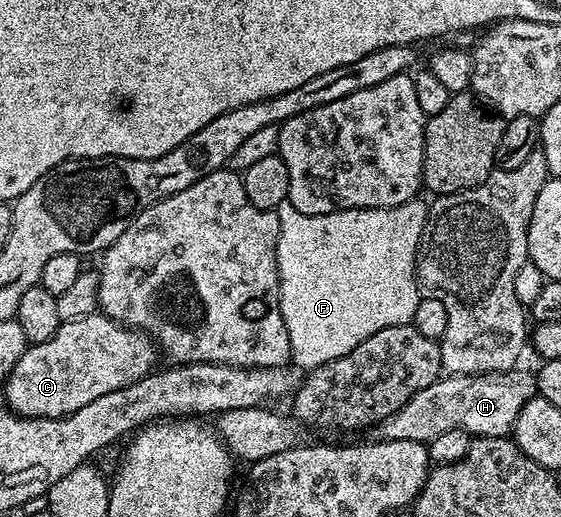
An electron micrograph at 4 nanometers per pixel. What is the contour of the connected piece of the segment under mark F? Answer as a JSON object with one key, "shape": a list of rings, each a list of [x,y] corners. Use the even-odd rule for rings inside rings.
{"shape":[[[416,197],[405,201],[401,205],[382,207],[381,209],[358,207],[357,209],[334,211],[324,215],[300,218],[298,220],[300,222],[299,227],[280,226],[279,240],[275,250],[275,260],[279,270],[279,308],[281,309],[281,317],[285,321],[285,329],[289,333],[289,341],[291,342],[290,362],[292,364],[296,363],[299,367],[305,367],[304,369],[325,365],[327,362],[357,349],[357,345],[361,345],[367,338],[373,337],[378,330],[390,326],[410,324],[421,298],[419,284],[415,281],[415,255],[419,251],[419,242],[427,224],[428,209],[428,204],[426,202],[422,203],[421,200],[422,198]]]}

